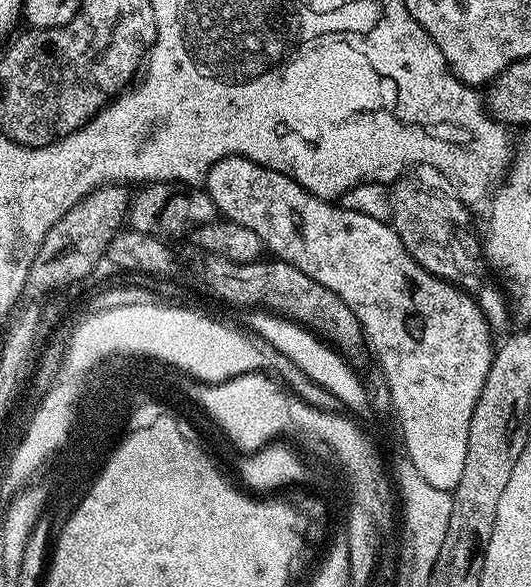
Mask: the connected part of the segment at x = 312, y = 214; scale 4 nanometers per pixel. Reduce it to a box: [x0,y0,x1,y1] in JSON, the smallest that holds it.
[203,155,495,487]

